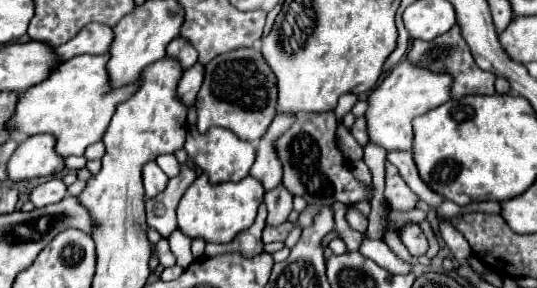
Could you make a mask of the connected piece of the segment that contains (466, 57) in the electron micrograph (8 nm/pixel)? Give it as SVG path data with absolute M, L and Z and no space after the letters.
M454 25L448 33L432 39L432 41L422 41L422 39L416 39L412 43L412 49L408 51L406 55L408 61L416 63L416 65L424 65L432 71L446 71L454 77L454 85L452 85L452 99L462 99L466 95L494 95L494 81L496 81L496 75L494 73L488 73L488 71L482 71L472 55L470 55L470 47L468 43L464 41L462 33L460 33L460 25Z

